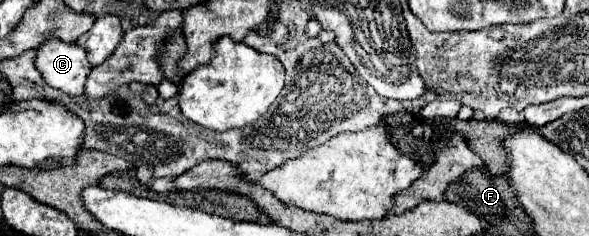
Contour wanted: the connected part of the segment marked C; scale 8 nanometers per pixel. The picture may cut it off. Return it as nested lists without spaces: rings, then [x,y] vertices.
[[[48,40],[44,48],[38,48],[36,68],[50,86],[68,92],[70,96],[82,96],[92,64],[82,46]]]

